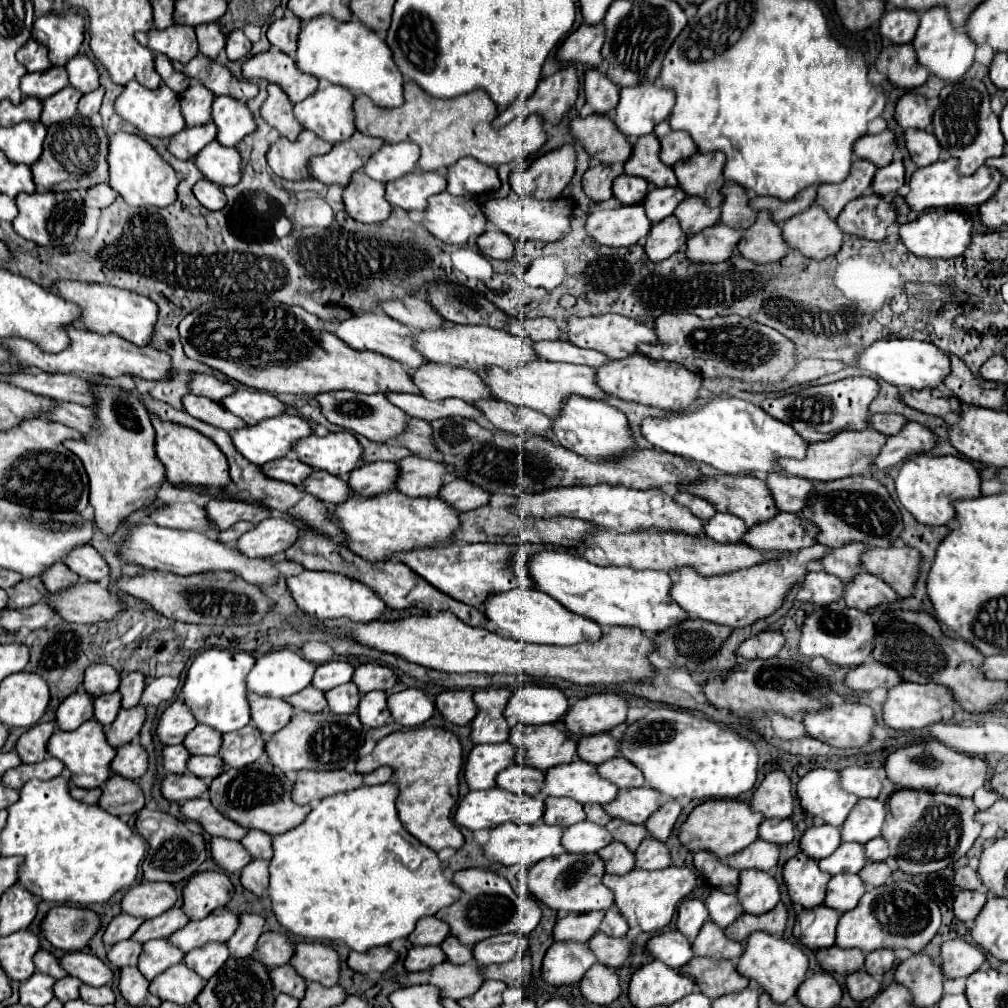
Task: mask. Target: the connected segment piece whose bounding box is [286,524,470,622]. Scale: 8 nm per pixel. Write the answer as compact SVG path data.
M302 526L302 532L296 540L296 544L292 548L288 548L286 558L292 562L300 562L304 568L308 570L320 570L320 572L334 572L334 574L342 574L348 578L354 578L362 584L366 584L368 588L372 588L390 608L396 610L406 610L406 608L420 608L424 612L452 612L454 616L458 616L462 622L470 622L470 606L462 604L458 600L452 600L450 596L446 596L444 592L436 590L432 584L428 584L420 574L412 572L412 568L408 568L404 562L394 562L394 560L384 560L384 564L372 564L368 560L362 560L360 556L356 556L354 552L350 552L346 546L328 540L326 536L320 536L312 530L308 530L306 526Z

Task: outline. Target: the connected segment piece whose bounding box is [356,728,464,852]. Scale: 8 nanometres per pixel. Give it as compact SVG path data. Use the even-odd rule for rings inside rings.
M412 728L392 732L376 742L372 754L356 762L358 774L368 774L380 766L394 770L398 786L398 816L406 830L434 852L442 848L458 850L464 844L460 828L452 820L452 808L458 800L458 772L462 768L462 746L458 736L442 728Z

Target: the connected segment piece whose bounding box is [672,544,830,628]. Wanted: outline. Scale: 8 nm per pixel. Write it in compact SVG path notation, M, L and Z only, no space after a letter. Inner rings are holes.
M814 544L812 548L804 548L798 552L792 552L784 560L776 562L764 562L760 566L752 566L746 570L738 570L734 574L724 576L700 576L698 572L692 572L692 568L678 570L678 578L672 586L672 598L692 616L716 624L726 624L732 628L750 626L762 618L768 618L772 612L776 612L782 604L786 594L792 586L800 584L804 576L808 574L808 562L822 560L830 554L830 548L824 544Z

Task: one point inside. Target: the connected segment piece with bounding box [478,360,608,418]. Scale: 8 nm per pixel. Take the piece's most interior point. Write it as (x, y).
(544, 386)

